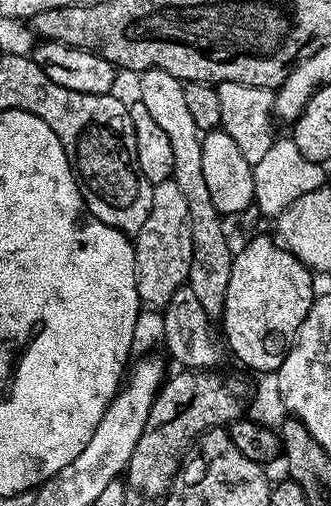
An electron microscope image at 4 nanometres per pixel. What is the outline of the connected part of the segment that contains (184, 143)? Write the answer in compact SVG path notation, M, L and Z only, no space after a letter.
M149 68L137 77L137 99L148 106L148 114L164 129L168 142L172 142L173 179L180 186L184 198L188 201L188 218L192 230L192 266L188 287L196 293L200 306L212 318L221 317L224 310L224 298L228 294L228 278L232 278L234 252L226 241L226 232L222 229L223 217L212 206L212 194L204 183L204 154L196 122L192 122L192 113L184 99L184 83L177 80L168 70Z

